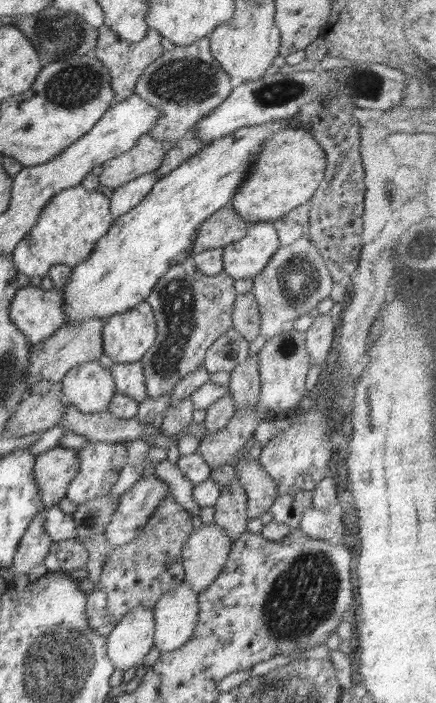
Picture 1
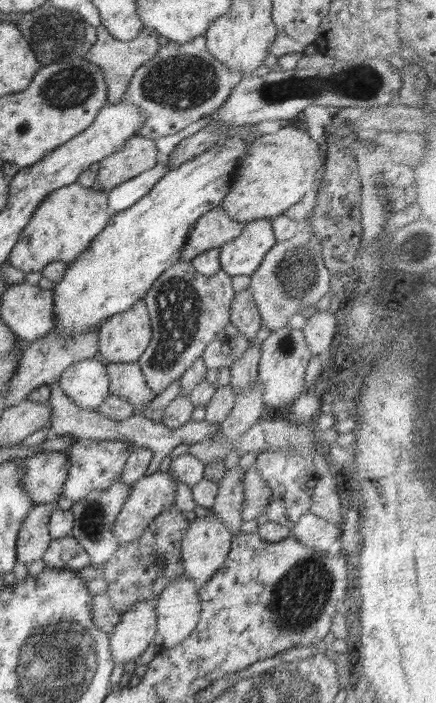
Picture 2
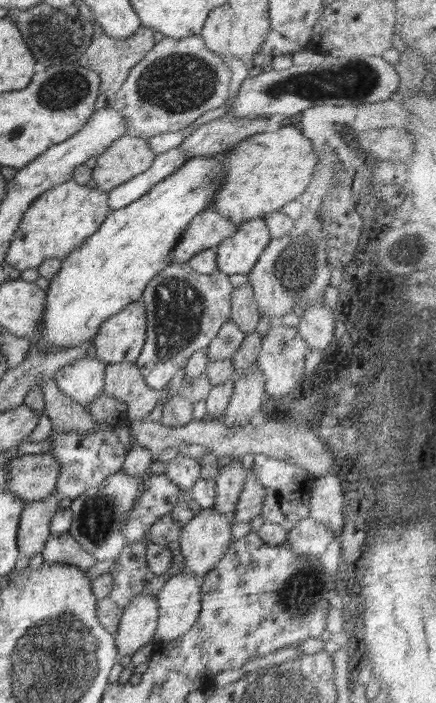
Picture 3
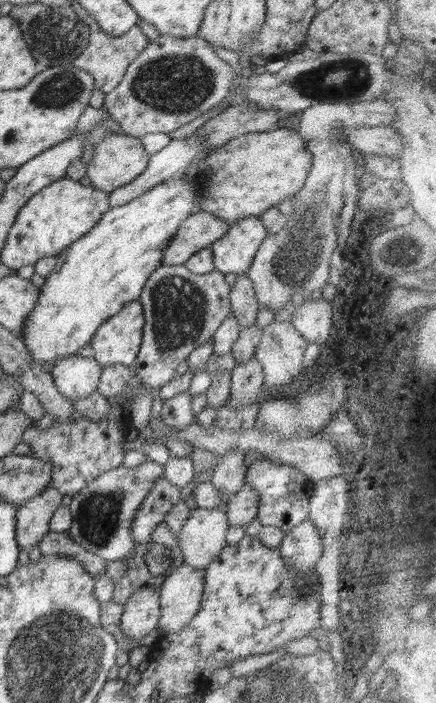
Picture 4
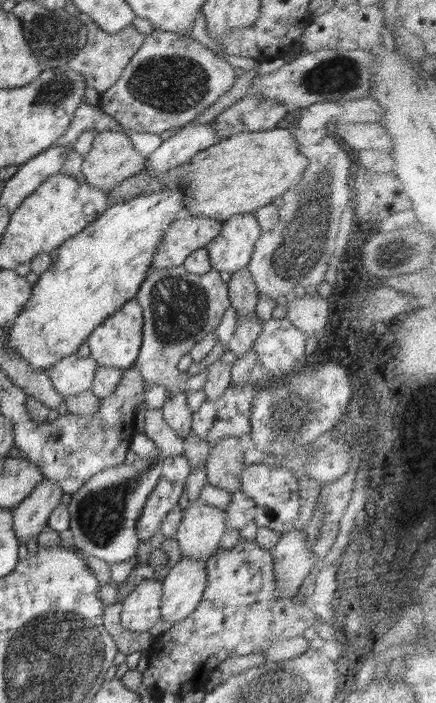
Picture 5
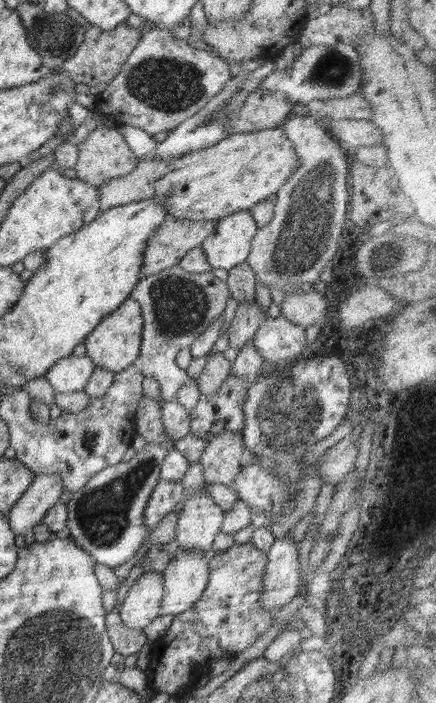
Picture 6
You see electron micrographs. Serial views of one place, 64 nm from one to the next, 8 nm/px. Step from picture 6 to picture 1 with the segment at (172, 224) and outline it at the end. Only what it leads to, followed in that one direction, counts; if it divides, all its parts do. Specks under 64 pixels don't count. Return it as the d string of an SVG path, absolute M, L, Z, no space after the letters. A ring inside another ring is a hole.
M232 204L209 214L196 231L189 258L191 259L194 254L204 250L223 248L231 242L244 238L249 225L248 221L232 209Z

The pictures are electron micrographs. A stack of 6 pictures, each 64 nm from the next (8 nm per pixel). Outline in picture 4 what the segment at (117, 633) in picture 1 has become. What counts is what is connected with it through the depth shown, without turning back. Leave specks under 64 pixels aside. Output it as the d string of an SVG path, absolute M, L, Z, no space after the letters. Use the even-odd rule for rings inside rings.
M154 587L139 588L123 605L121 629L127 641L137 641L157 631L160 618L159 591Z

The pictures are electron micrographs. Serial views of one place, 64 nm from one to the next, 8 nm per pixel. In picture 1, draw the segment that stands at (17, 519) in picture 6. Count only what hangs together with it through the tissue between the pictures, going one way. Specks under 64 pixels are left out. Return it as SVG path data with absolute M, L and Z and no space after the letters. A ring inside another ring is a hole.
M46 508L30 521L24 536L20 539L11 566L14 574L18 572L20 574L29 574L32 568L46 560L46 556L50 552L53 542L44 526L46 520L45 511Z

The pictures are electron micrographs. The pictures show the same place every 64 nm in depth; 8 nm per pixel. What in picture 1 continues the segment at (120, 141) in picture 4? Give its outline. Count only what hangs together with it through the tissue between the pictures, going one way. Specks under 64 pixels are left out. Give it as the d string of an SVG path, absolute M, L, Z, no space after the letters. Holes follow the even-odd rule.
M148 134L136 140L136 146L101 164L100 184L118 188L134 178L155 171L162 163L165 152L160 140Z

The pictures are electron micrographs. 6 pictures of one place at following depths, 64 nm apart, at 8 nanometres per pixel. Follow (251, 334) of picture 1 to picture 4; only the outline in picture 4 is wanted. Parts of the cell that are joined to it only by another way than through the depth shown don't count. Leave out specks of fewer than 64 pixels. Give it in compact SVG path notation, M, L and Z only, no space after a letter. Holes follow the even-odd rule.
M247 273L239 274L234 284L231 285L229 301L231 312L240 326L254 325L260 304L255 297L253 284Z

